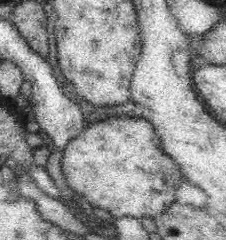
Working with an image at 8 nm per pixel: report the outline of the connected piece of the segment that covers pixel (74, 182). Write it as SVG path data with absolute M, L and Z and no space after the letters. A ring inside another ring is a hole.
M109 116L101 122L93 122L87 130L81 130L77 138L63 150L61 166L65 182L69 188L93 207L107 210L113 218L132 216L133 218L155 218L169 209L175 201L175 192L181 186L180 166L165 154L160 138L152 122L146 118L130 116Z

